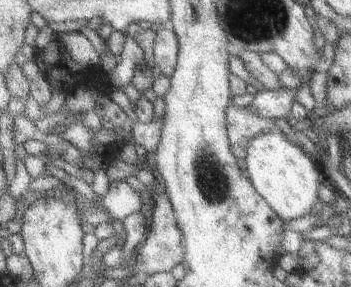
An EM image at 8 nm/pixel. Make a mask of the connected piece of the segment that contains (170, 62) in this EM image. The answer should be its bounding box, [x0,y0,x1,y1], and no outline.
[153,24,179,78]

